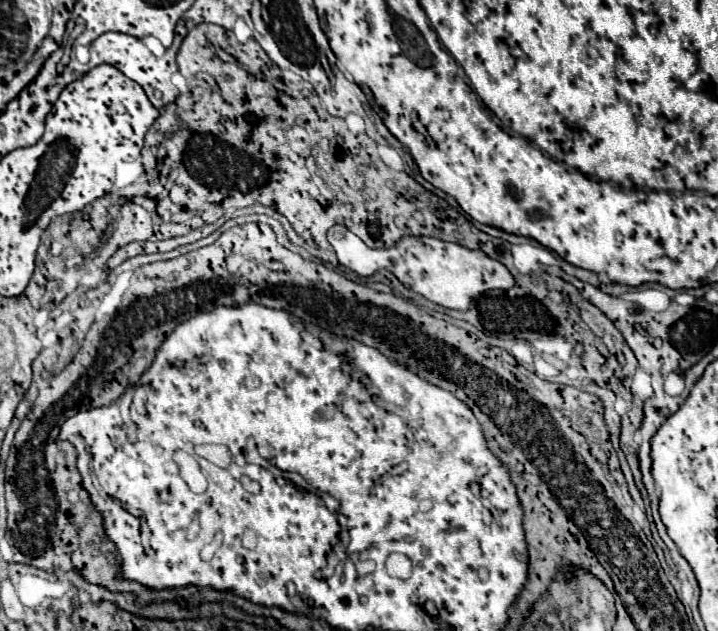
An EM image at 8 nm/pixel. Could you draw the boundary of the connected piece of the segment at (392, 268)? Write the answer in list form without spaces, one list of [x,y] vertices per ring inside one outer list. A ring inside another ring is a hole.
[[[336,225],[328,231],[328,241],[334,247],[338,261],[360,277],[370,277],[372,273],[386,269],[398,277],[414,293],[426,297],[428,301],[466,311],[470,303],[484,291],[490,289],[510,289],[514,285],[514,277],[506,269],[504,263],[488,257],[484,251],[474,251],[462,247],[458,243],[434,239],[434,237],[402,237],[390,249],[370,249],[360,237],[348,231],[342,225]]]

